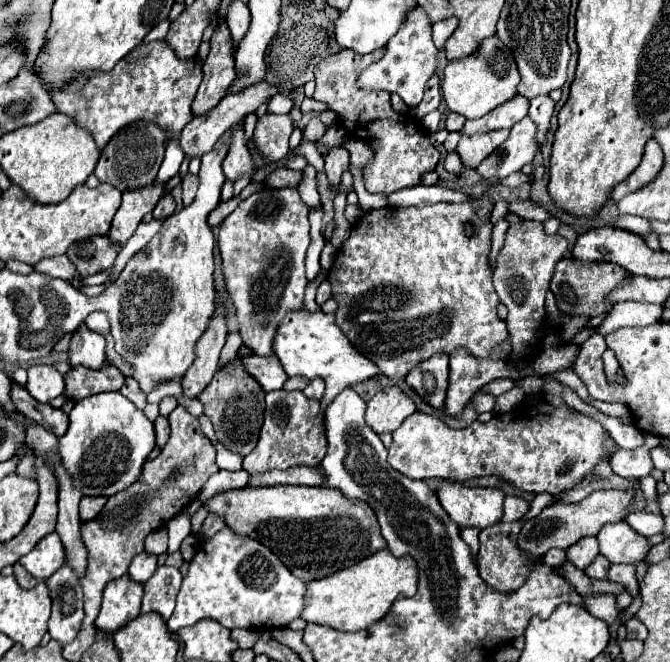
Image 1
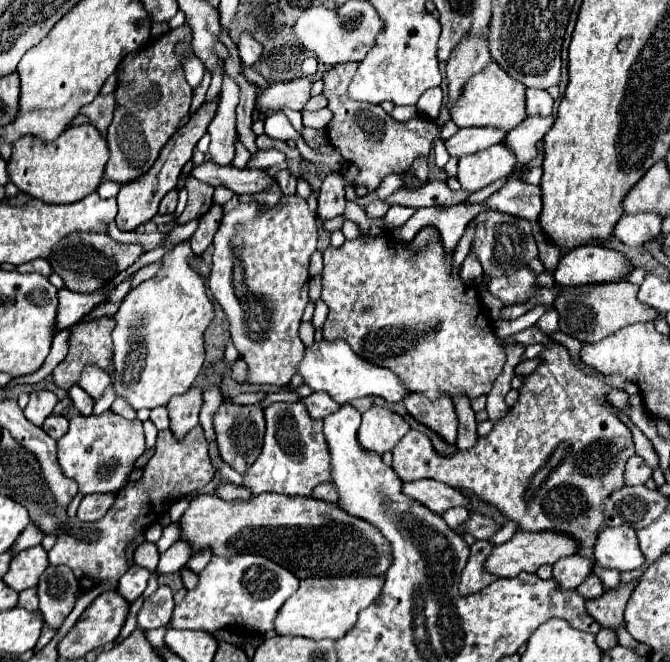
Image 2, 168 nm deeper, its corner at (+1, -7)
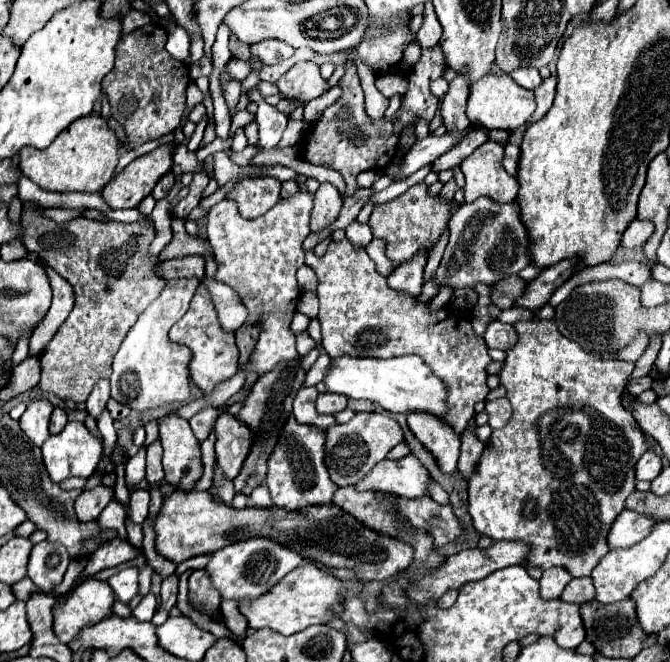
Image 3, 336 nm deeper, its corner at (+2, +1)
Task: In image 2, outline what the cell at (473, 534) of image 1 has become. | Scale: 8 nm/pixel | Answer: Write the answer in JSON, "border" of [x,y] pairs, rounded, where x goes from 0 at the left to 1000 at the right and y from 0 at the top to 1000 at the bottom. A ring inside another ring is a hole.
{"border":[[[670,767],[667,773],[661,773],[658,782],[661,782],[673,798],[682,798],[685,792],[691,792],[691,785],[700,782],[700,773],[697,773],[697,767]]]}

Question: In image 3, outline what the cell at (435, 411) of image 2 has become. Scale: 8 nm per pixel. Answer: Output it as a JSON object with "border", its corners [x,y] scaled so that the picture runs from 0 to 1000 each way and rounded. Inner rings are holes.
{"border":[[[609,622],[609,644],[621,656],[621,662],[648,686],[660,713],[672,716],[681,710],[681,698],[687,689],[687,662],[666,640],[651,628],[639,628],[639,622]]]}

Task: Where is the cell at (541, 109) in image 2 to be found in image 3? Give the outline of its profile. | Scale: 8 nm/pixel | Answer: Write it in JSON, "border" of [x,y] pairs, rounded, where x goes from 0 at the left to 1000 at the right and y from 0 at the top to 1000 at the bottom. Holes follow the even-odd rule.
{"border":[[[776,103],[776,106],[767,106],[761,115],[785,136],[800,136],[803,127],[809,127],[809,118],[797,103]]]}

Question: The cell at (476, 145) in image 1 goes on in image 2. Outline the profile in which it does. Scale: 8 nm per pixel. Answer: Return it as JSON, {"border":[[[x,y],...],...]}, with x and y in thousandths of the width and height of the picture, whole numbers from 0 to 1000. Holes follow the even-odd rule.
{"border":[[[739,218],[712,233],[685,242],[682,272],[691,287],[712,290],[739,272],[760,269],[769,254],[769,233],[754,218]]]}

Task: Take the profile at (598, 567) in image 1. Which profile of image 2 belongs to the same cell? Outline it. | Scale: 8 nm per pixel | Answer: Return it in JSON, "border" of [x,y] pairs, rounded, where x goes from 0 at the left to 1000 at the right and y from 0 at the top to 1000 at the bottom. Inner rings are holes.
{"border":[[[879,867],[879,870],[876,870],[876,876],[873,876],[873,879],[867,879],[867,882],[861,885],[861,894],[864,894],[873,906],[882,906],[882,903],[894,903],[903,891],[900,891],[897,876],[894,876],[891,870]]]}

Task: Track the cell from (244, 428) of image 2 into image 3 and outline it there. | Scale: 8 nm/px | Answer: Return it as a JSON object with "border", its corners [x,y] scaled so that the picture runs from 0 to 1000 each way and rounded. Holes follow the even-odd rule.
{"border":[[[331,622],[319,644],[322,653],[322,698],[340,722],[352,722],[379,668],[370,640],[361,640],[343,622]]]}

